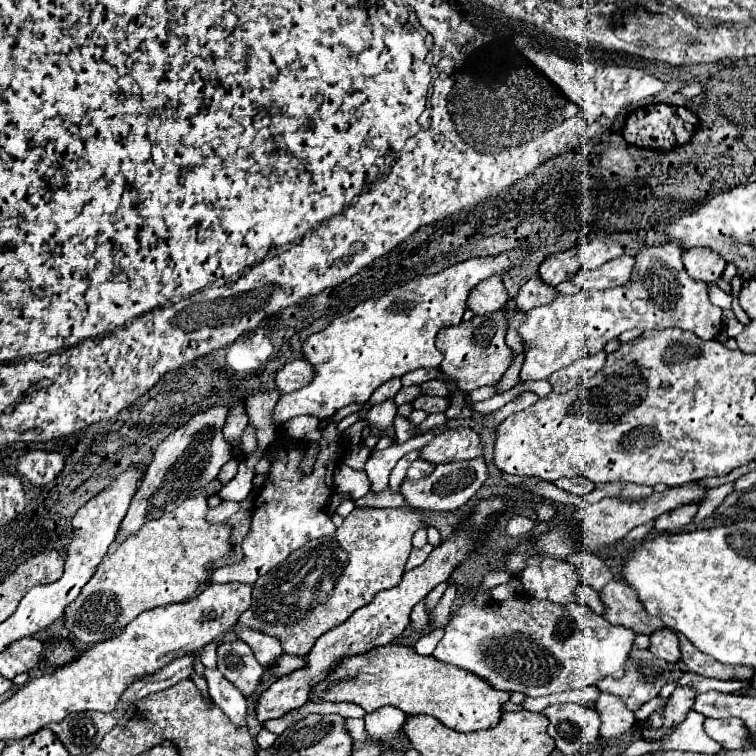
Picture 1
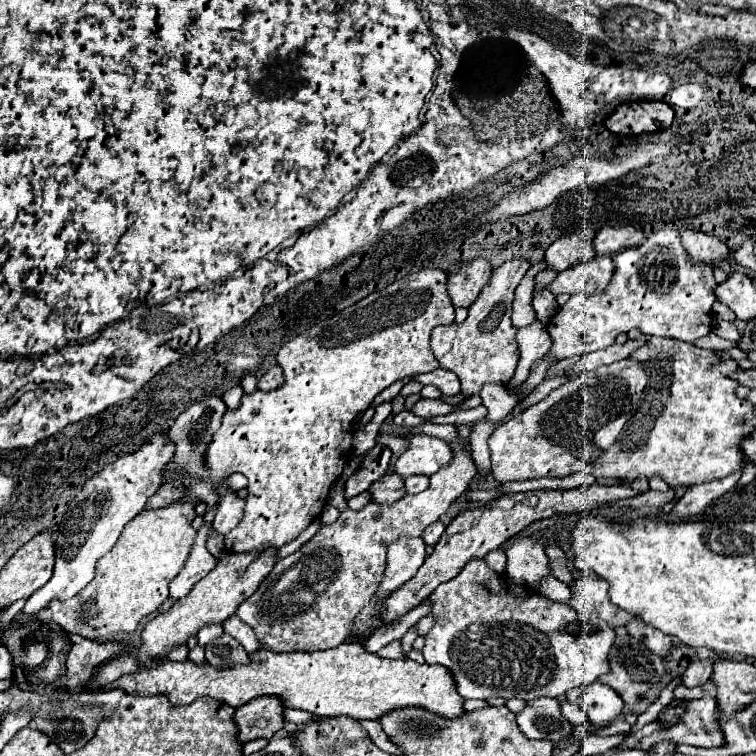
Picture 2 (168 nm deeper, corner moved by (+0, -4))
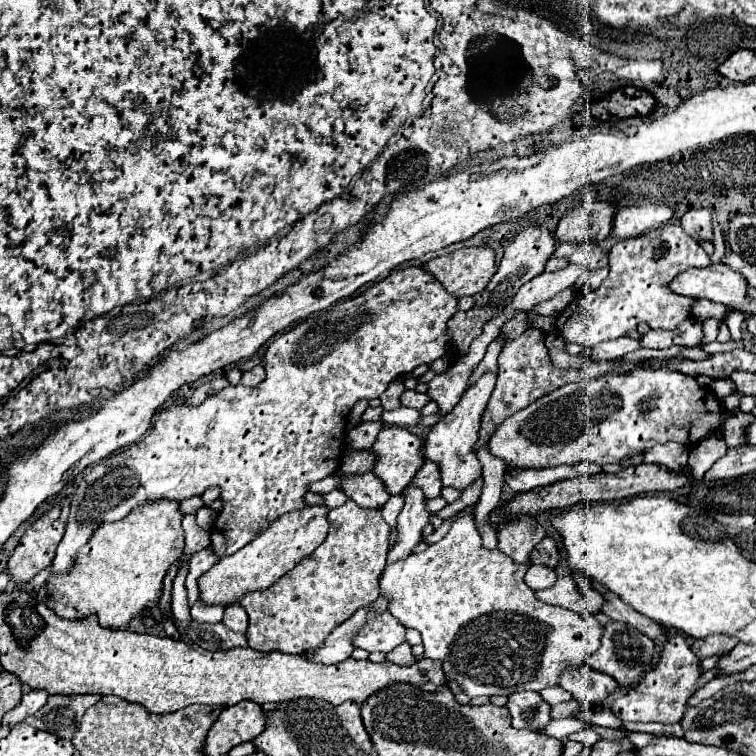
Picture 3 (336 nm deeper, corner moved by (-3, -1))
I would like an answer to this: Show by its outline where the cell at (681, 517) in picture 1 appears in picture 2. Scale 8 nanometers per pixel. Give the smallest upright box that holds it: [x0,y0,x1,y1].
[673,469,743,517]

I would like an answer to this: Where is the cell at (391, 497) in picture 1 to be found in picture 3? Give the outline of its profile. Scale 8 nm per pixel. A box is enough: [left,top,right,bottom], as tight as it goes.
[324,490,348,508]

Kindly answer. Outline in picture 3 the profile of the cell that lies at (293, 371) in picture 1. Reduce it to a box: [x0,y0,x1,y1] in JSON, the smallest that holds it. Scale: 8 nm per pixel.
[240,364,266,386]

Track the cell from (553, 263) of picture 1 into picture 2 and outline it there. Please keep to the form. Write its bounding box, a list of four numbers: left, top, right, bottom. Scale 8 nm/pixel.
[545,229,595,271]

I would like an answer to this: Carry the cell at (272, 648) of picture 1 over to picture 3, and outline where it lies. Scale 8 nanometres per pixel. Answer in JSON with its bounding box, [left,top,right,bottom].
[222,604,248,634]

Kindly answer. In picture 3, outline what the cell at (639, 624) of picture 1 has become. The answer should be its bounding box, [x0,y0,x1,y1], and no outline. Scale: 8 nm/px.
[536,576,606,614]

